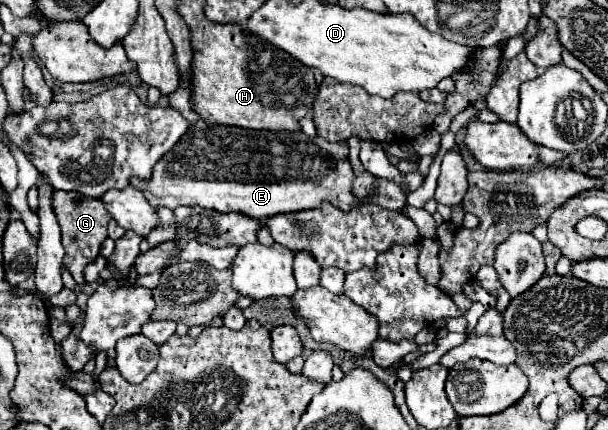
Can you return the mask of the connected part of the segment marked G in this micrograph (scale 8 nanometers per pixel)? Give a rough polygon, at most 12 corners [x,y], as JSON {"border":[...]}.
{"border":[[55,191],[63,265],[85,283],[85,267],[107,239],[111,215],[99,199]]}

